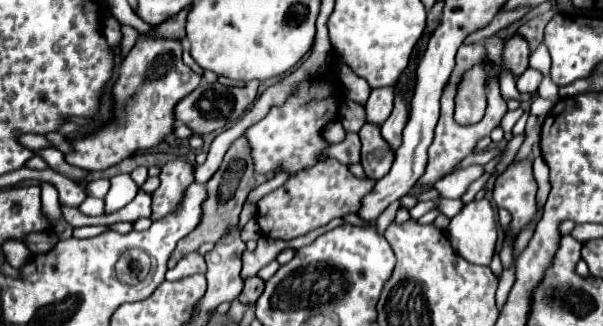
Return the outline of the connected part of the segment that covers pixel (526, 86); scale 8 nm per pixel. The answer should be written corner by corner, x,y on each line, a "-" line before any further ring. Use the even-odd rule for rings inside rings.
529,67
529,69
517,79
517,89
519,89
521,93
533,93
533,91
537,91
537,87
539,87
541,81
543,81
543,73

